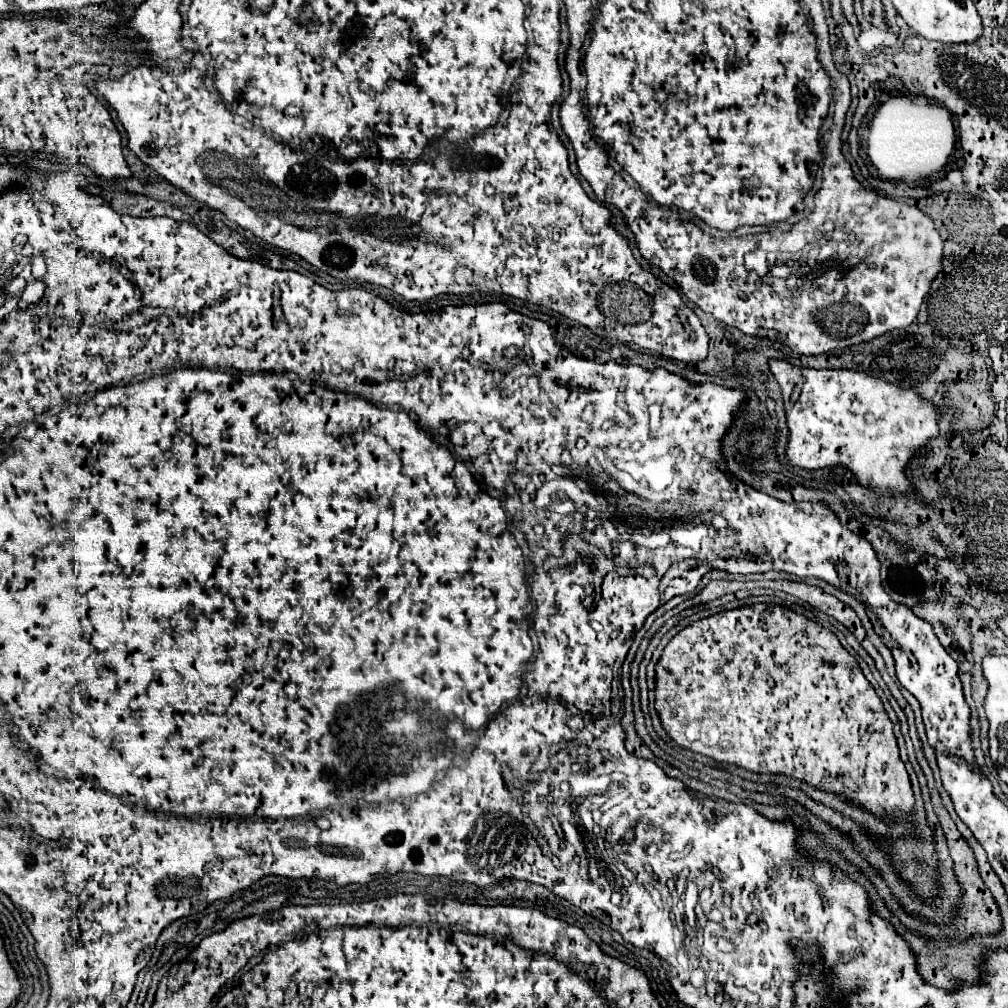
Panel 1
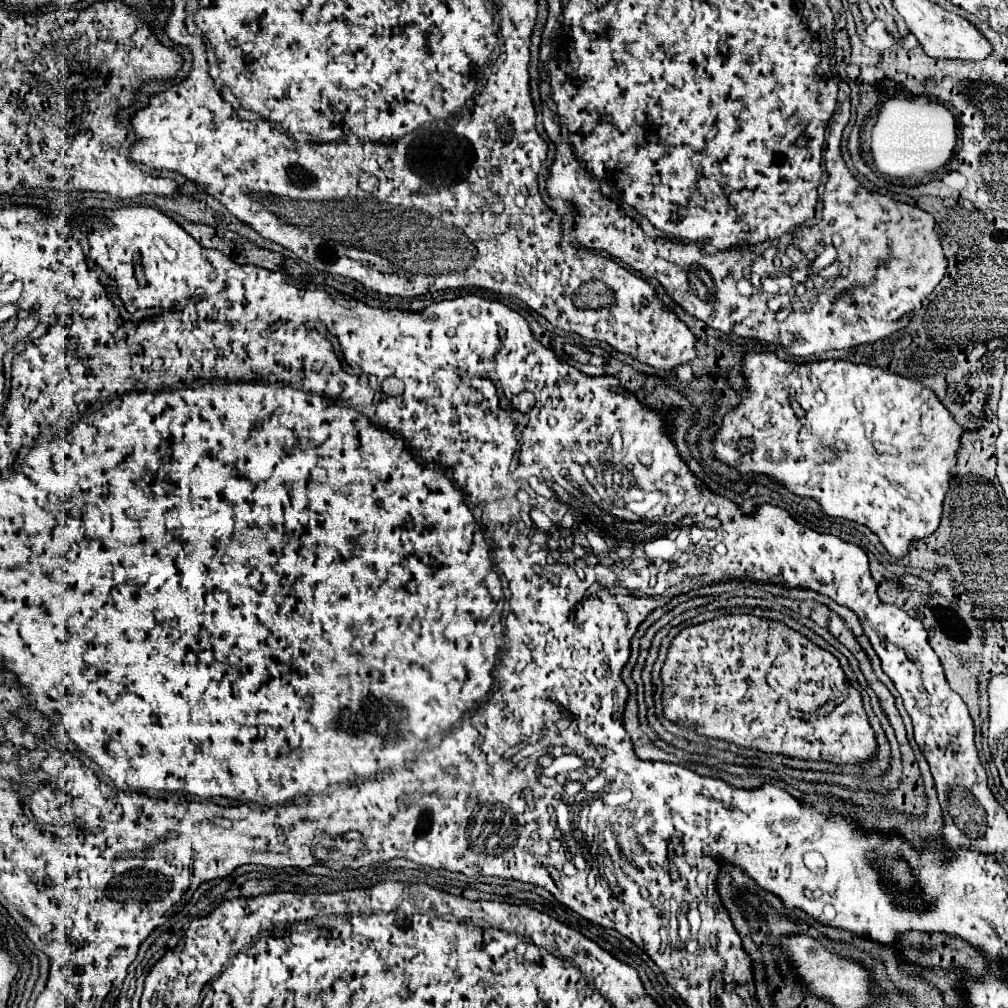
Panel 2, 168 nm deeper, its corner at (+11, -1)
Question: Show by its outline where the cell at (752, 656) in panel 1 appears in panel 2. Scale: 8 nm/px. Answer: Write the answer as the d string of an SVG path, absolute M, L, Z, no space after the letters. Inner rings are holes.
M727 615L685 627L671 641L661 679L665 717L697 733L767 753L785 753L815 761L827 759L833 763L865 763L877 751L861 695L849 685L839 661L779 621L753 615Z

